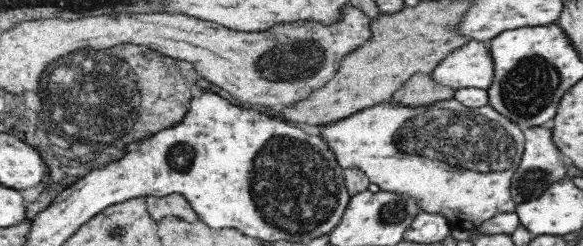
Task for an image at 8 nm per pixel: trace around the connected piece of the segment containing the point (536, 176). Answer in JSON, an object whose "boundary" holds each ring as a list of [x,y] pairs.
{"boundary":[[[540,126],[525,128],[525,150],[518,167],[512,175],[511,193],[513,201],[524,204],[538,199],[550,181],[564,177],[564,165],[550,141],[550,131]]]}

